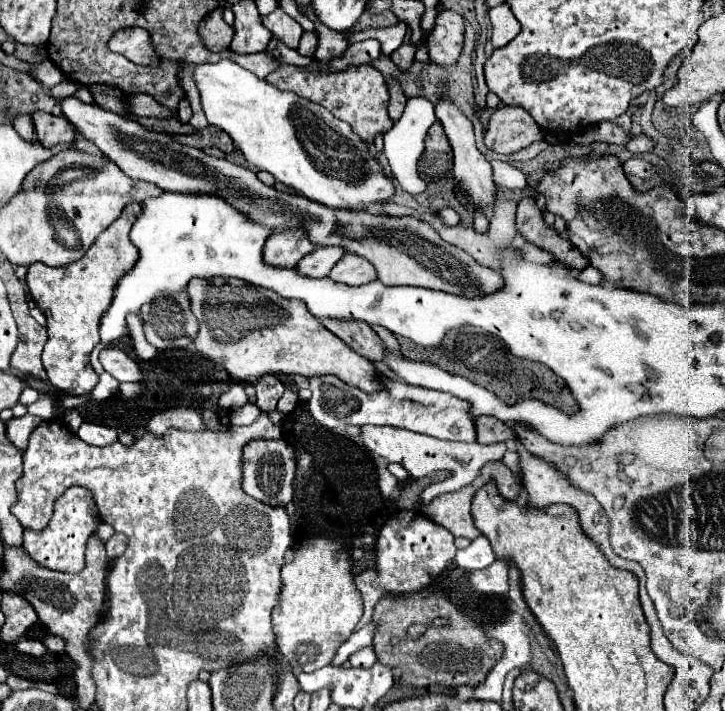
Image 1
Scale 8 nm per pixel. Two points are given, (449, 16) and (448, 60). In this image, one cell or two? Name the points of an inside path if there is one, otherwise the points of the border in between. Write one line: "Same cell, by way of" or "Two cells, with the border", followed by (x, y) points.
Same cell, by way of (447, 25), (451, 29)

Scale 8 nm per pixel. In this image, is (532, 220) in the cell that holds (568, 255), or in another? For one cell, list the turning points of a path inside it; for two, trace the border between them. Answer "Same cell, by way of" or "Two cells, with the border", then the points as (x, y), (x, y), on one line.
Same cell, by way of (550, 241)

